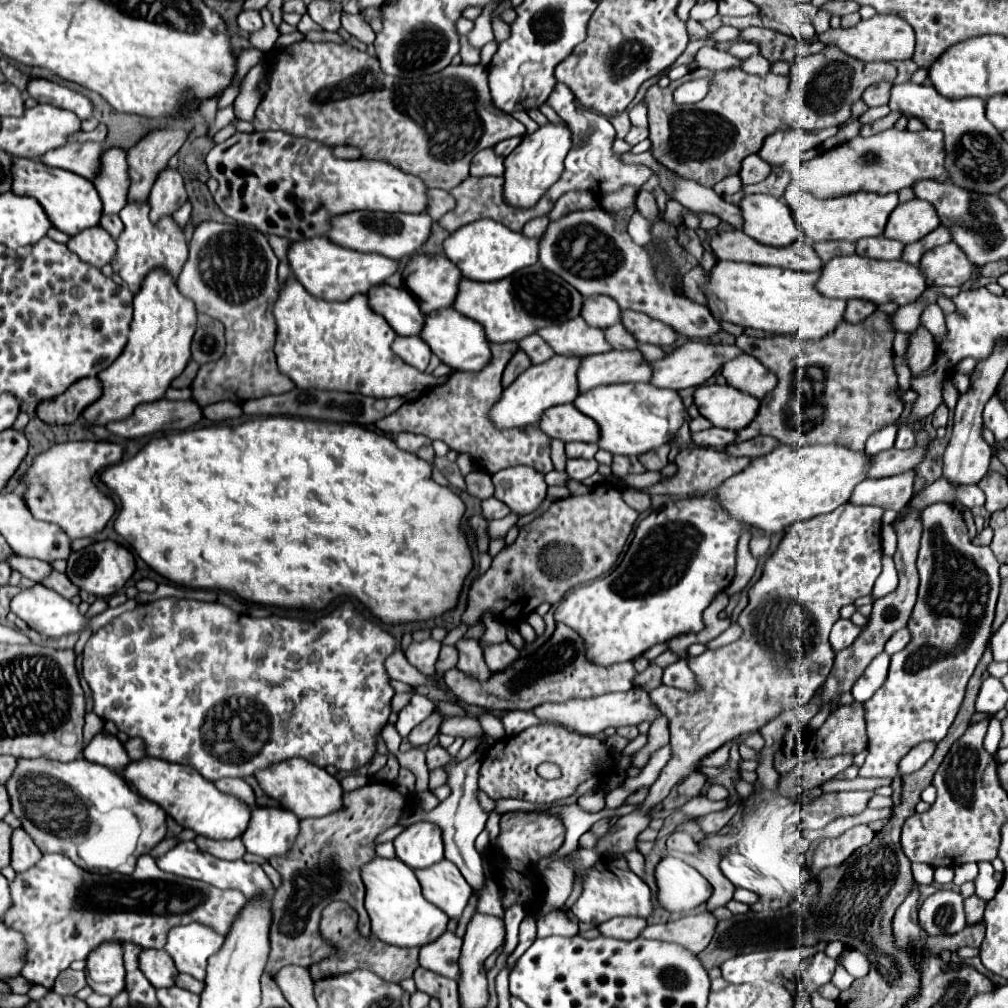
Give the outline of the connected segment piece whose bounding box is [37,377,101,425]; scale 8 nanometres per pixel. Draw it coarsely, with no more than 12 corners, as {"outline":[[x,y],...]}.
{"outline":[[97,377],[39,403],[47,425],[67,425],[101,397]]}

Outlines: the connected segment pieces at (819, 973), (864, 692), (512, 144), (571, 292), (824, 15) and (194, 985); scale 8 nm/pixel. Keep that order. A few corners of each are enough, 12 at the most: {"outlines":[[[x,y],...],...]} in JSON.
{"outlines":[[[823,951],[811,959],[807,971],[817,987],[831,981],[835,959]],[[881,653],[851,689],[865,703],[883,685],[889,655]],[[511,137],[495,145],[501,157],[507,157],[519,143],[521,137]],[[535,263],[461,279],[453,307],[491,343],[579,317],[583,295]],[[821,9],[813,17],[813,27],[817,33],[829,29],[831,13]],[[179,973],[177,985],[197,993],[203,991],[203,981]]]}

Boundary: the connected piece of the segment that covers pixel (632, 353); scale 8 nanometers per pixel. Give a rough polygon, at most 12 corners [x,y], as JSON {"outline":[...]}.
{"outline":[[639,349],[589,355],[579,393],[611,383],[647,383],[651,363]]}

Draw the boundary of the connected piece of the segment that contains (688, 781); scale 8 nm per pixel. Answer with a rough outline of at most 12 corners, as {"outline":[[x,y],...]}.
{"outline":[[693,771],[679,783],[679,795],[701,793],[707,775]]}

